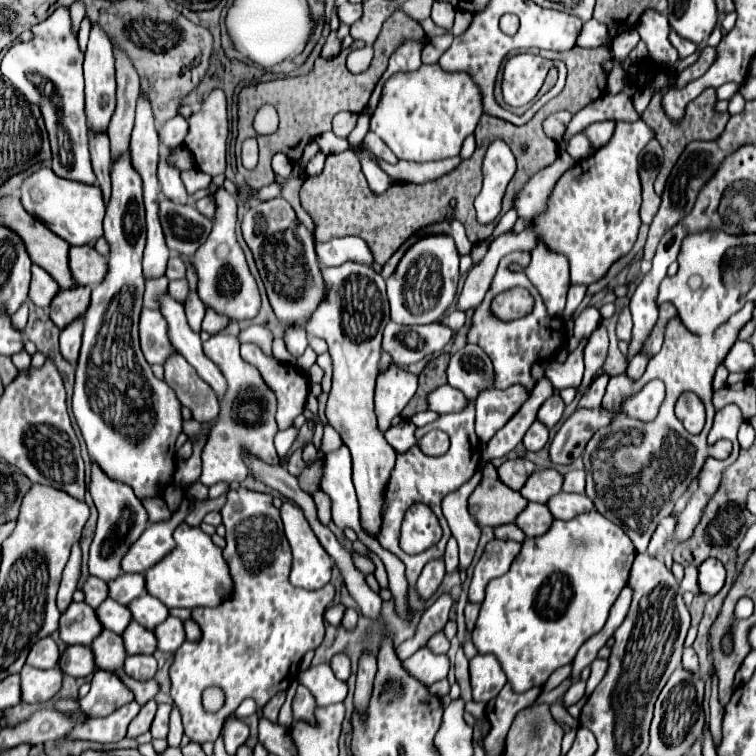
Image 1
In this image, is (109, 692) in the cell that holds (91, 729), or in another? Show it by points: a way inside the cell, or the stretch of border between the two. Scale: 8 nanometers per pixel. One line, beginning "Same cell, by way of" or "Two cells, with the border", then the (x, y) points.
Two cells, with the border (87, 717), (106, 717), (107, 715), (112, 714), (112, 712), (118, 710), (118, 708), (124, 706), (124, 704), (129, 704), (130, 702), (135, 701)

